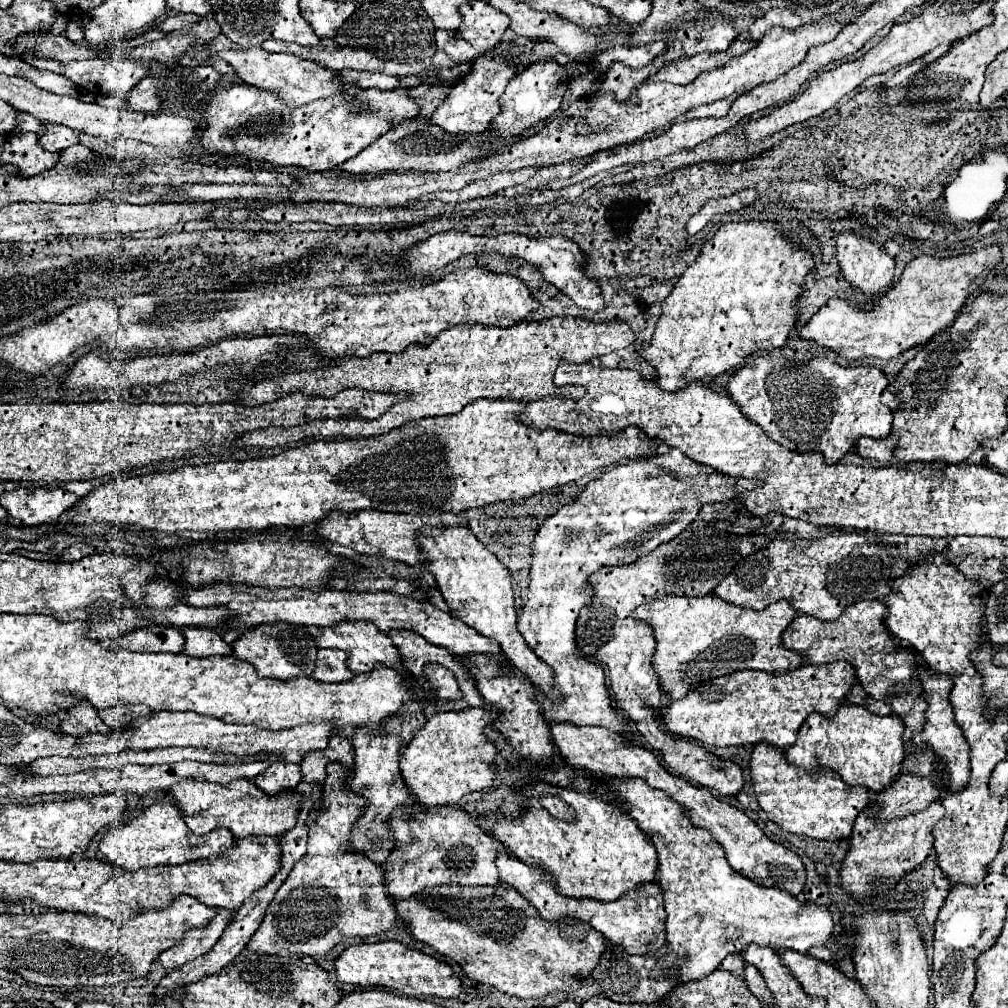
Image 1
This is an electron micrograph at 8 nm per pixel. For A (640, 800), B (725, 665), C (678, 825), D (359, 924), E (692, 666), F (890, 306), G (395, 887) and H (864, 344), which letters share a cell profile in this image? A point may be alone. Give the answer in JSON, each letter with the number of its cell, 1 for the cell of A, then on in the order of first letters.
{"A":1,"B":2,"C":1,"D":3,"E":2,"F":4,"G":5,"H":4}

